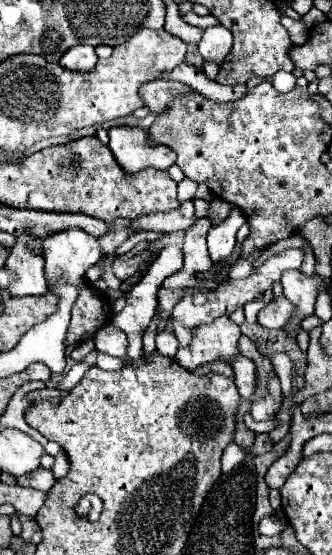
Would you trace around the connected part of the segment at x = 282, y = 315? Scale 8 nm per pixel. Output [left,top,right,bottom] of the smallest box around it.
[258,296,294,328]

